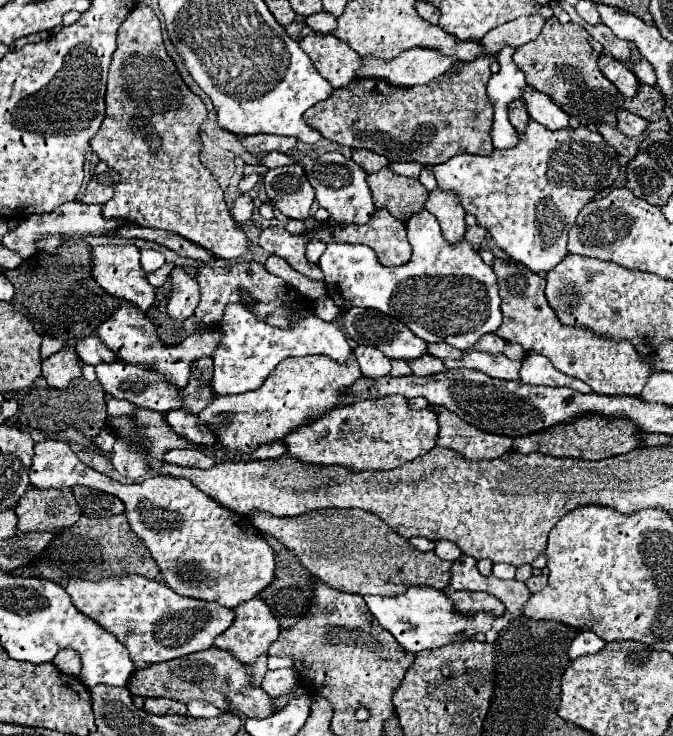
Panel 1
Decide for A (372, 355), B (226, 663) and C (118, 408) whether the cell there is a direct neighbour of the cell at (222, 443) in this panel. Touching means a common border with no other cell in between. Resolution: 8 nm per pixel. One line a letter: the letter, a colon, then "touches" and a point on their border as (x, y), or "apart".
A: touches (358, 363)
B: apart
C: apart

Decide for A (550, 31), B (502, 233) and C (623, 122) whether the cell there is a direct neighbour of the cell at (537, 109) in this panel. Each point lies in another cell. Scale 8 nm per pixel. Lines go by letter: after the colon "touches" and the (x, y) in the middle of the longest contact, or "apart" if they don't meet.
A: touches (553, 102)
B: touches (551, 129)
C: apart

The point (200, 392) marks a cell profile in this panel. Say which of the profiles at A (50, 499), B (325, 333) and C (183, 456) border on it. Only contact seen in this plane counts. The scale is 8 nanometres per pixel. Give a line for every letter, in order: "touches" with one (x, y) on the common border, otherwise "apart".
A: apart
B: touches (212, 376)
C: apart

